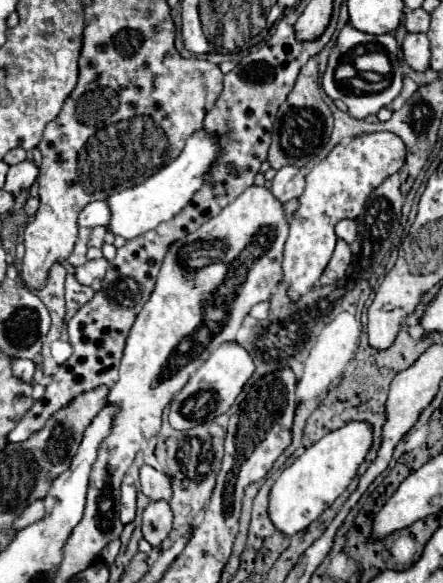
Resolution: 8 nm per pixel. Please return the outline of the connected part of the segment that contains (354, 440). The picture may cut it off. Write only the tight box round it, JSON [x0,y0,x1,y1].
[268,421,372,537]

